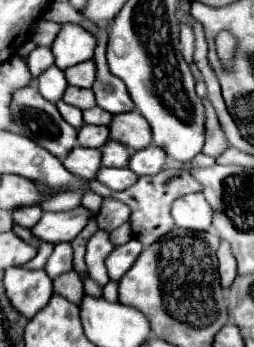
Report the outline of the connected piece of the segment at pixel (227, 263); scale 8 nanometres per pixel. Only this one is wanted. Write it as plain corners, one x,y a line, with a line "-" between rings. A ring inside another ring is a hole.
221,241
219,249
217,249
217,259
219,259
219,275
221,275
221,285
223,289
227,289
231,285
231,281
237,275
237,261
231,255
231,247
227,241

